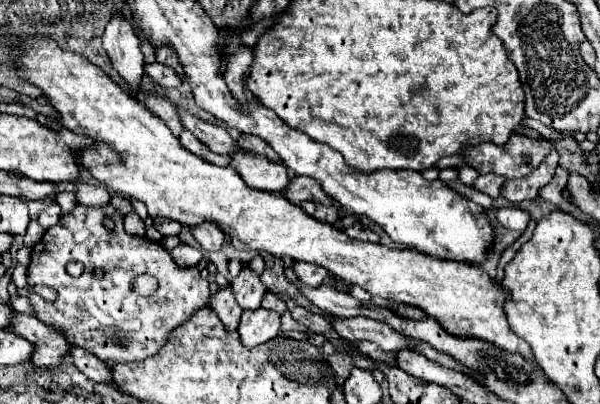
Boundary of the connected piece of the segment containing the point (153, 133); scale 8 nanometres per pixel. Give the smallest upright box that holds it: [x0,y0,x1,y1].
[16,37,534,363]

